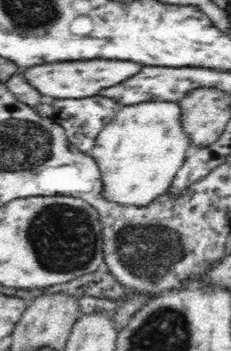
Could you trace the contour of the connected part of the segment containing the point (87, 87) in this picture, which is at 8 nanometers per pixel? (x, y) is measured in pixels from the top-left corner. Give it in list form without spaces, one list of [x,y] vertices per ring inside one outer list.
[[[79,60],[79,62],[53,62],[43,66],[27,68],[22,76],[45,98],[87,98],[99,94],[99,90],[115,86],[141,70],[135,62],[113,62],[113,60]]]

